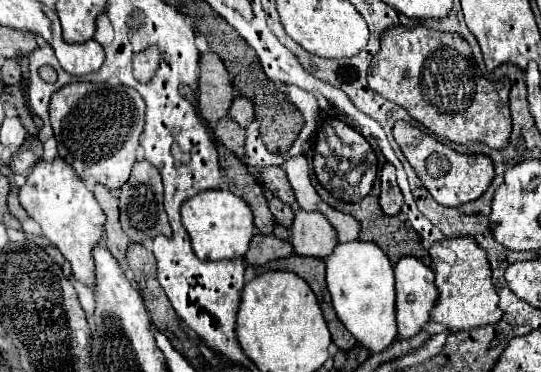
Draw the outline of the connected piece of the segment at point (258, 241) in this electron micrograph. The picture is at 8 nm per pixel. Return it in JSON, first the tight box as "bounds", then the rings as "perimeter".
{"bounds":[244,233,292,265],"perimeter":[[[256,233],[250,241],[248,253],[244,255],[244,259],[250,265],[264,265],[266,261],[272,259],[280,259],[280,257],[288,257],[292,253],[292,245],[278,239],[276,235],[262,235]]]}

